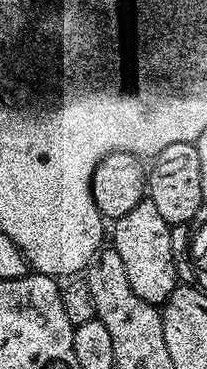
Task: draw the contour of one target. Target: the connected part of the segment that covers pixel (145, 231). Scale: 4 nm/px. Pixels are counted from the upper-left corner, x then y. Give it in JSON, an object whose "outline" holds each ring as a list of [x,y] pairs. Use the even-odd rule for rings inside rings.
{"outline":[[[150,200],[137,204],[137,208],[125,212],[125,216],[114,219],[115,242],[113,249],[125,264],[125,276],[129,276],[129,288],[156,308],[162,307],[168,296],[175,291],[177,279],[173,268],[173,240],[171,225],[161,220],[156,206]]]}

